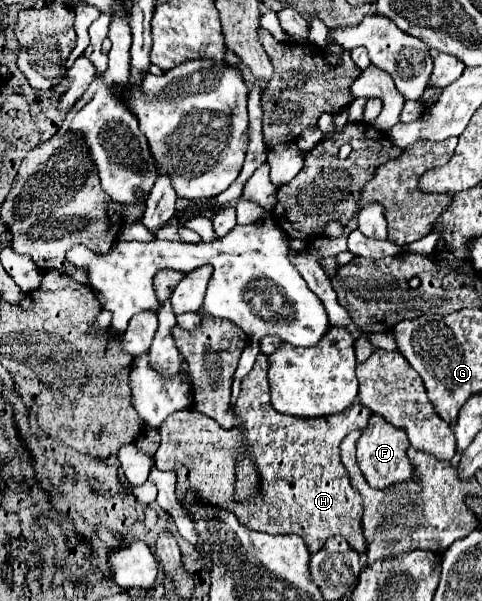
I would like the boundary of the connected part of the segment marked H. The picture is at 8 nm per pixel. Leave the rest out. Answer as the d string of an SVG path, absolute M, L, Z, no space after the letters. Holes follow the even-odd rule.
M258 354L252 372L242 380L236 404L238 416L244 420L242 430L222 430L216 422L196 410L170 414L158 428L160 448L154 456L156 466L176 473L176 498L179 502L187 492L194 492L202 502L238 516L250 530L302 536L310 552L318 552L328 538L340 534L358 554L364 554L366 538L362 536L362 498L350 486L346 468L342 468L340 442L348 432L366 428L372 412L356 398L354 404L338 416L284 416L270 404L266 370L268 356ZM242 450L252 452L262 478L262 496L250 504L238 504L232 498L236 484L234 458Z

